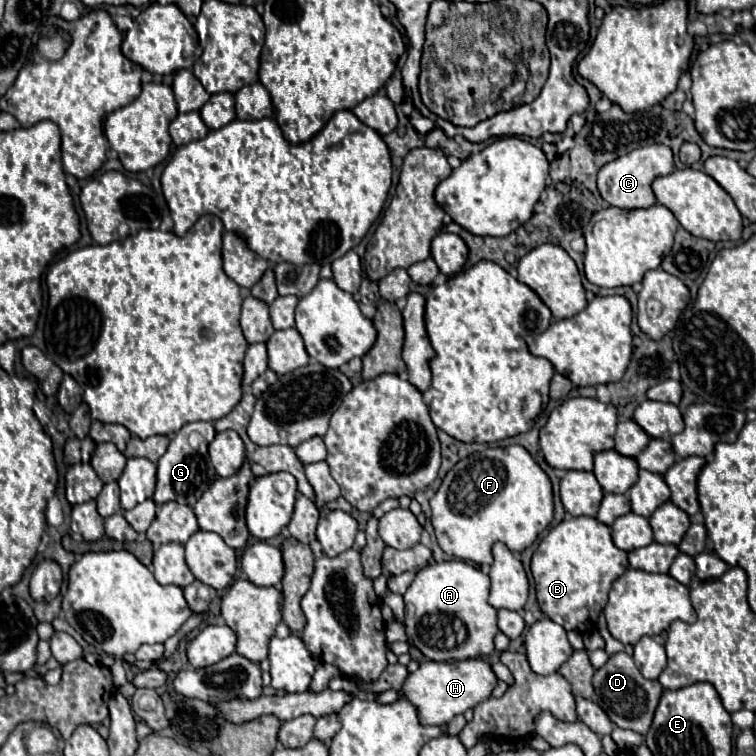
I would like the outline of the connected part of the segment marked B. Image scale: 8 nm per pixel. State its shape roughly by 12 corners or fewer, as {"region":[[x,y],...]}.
{"region":[[561,521],[531,559],[541,613],[591,633],[627,567],[607,525]]}

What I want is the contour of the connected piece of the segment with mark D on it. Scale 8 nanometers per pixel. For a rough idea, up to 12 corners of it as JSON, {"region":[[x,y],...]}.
{"region":[[627,653],[595,671],[591,699],[617,727],[643,737],[659,681]]}

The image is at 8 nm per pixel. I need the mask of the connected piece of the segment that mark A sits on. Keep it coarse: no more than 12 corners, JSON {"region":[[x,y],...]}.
{"region":[[417,571],[405,627],[431,661],[487,657],[499,633],[489,575]]}

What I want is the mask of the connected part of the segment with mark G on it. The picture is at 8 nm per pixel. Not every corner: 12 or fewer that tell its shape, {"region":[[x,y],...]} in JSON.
{"region":[[185,423],[157,461],[153,501],[193,507],[217,477],[213,423]]}

